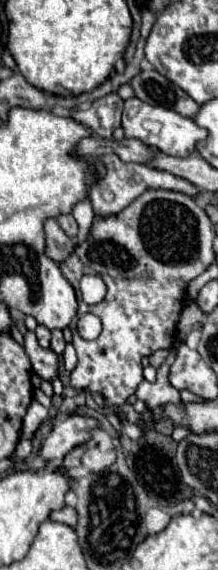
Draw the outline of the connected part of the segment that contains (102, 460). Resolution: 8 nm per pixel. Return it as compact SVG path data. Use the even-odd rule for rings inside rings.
M89 445L89 449L85 451L81 463L83 463L91 473L103 471L103 469L107 469L109 465L115 463L115 449L111 449L111 451L101 451L97 445Z

